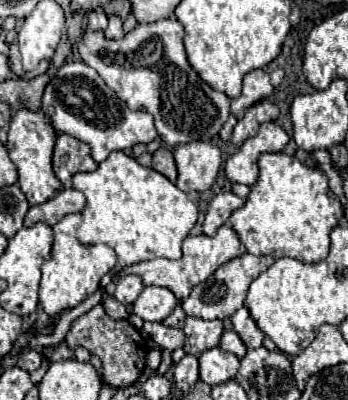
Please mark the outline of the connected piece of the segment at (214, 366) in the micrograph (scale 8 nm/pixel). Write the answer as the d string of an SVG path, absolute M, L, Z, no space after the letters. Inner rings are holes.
M219 346L205 350L199 356L199 378L207 384L221 384L229 378L235 378L239 370L239 358L231 352L221 350Z

